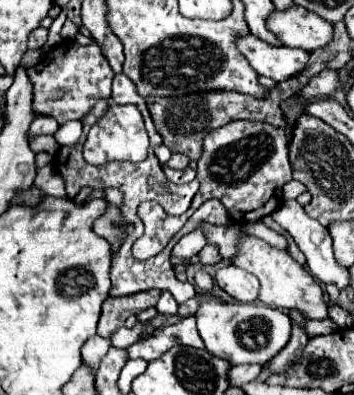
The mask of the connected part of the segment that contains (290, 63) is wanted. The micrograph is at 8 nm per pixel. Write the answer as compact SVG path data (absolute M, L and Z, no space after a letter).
M253 33L235 37L237 49L247 57L249 65L265 77L271 77L273 81L285 81L285 77L297 75L307 65L309 53L301 49L289 49L285 45L269 45L267 41L261 41L259 37L253 37Z

